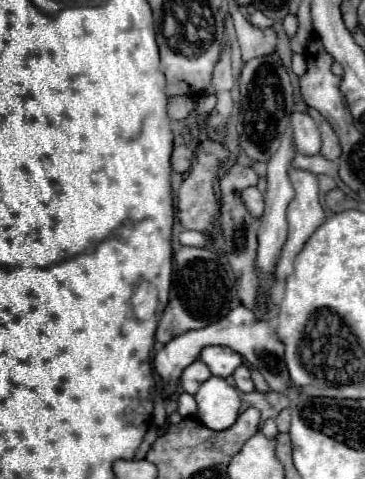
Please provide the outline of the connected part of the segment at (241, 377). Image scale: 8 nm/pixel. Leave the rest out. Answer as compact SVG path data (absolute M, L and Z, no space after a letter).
M240 365L236 371L234 371L234 383L240 391L254 391L254 383L250 379L250 369L246 365Z

